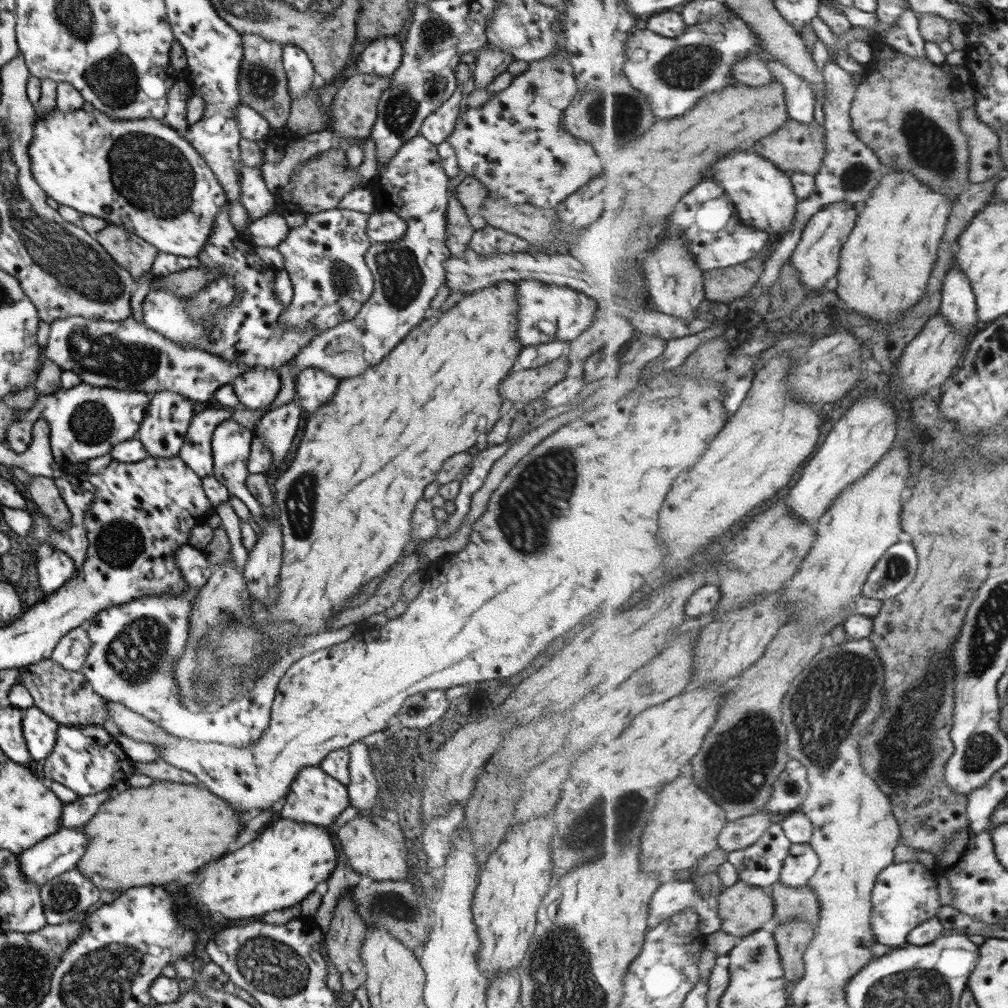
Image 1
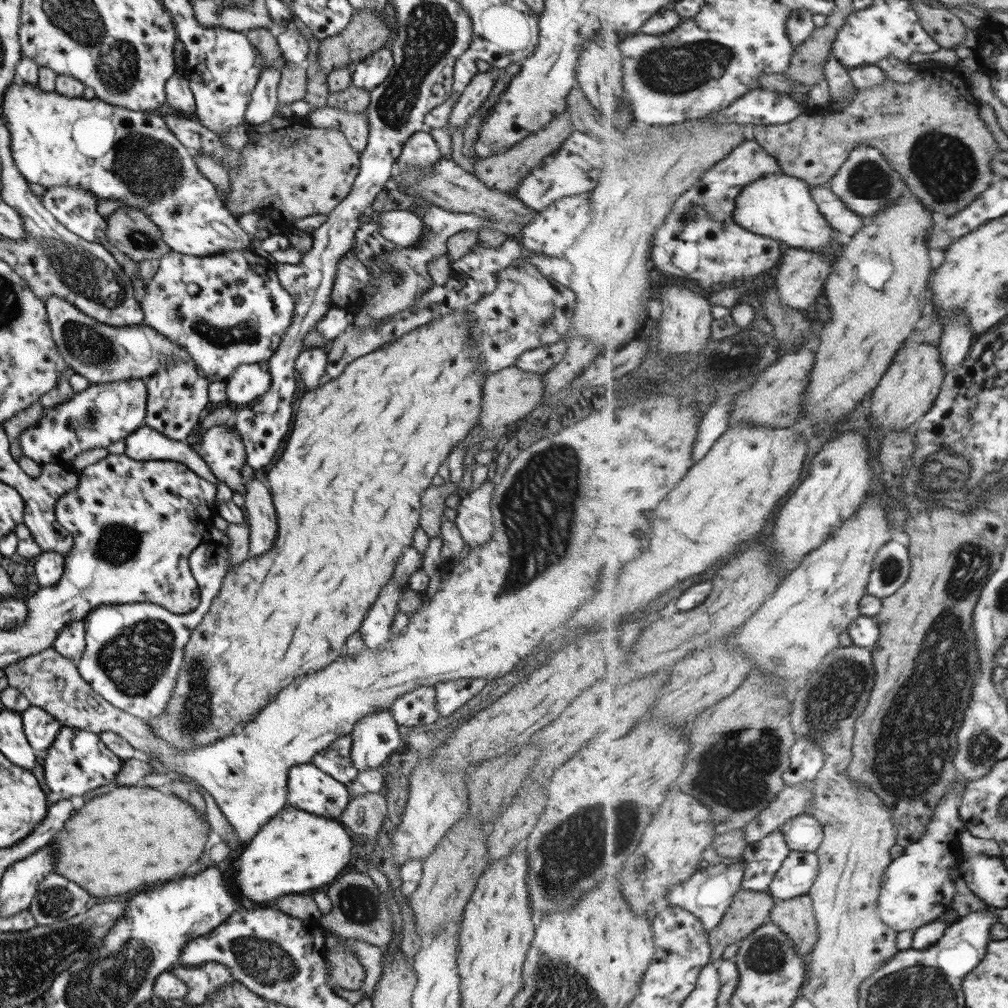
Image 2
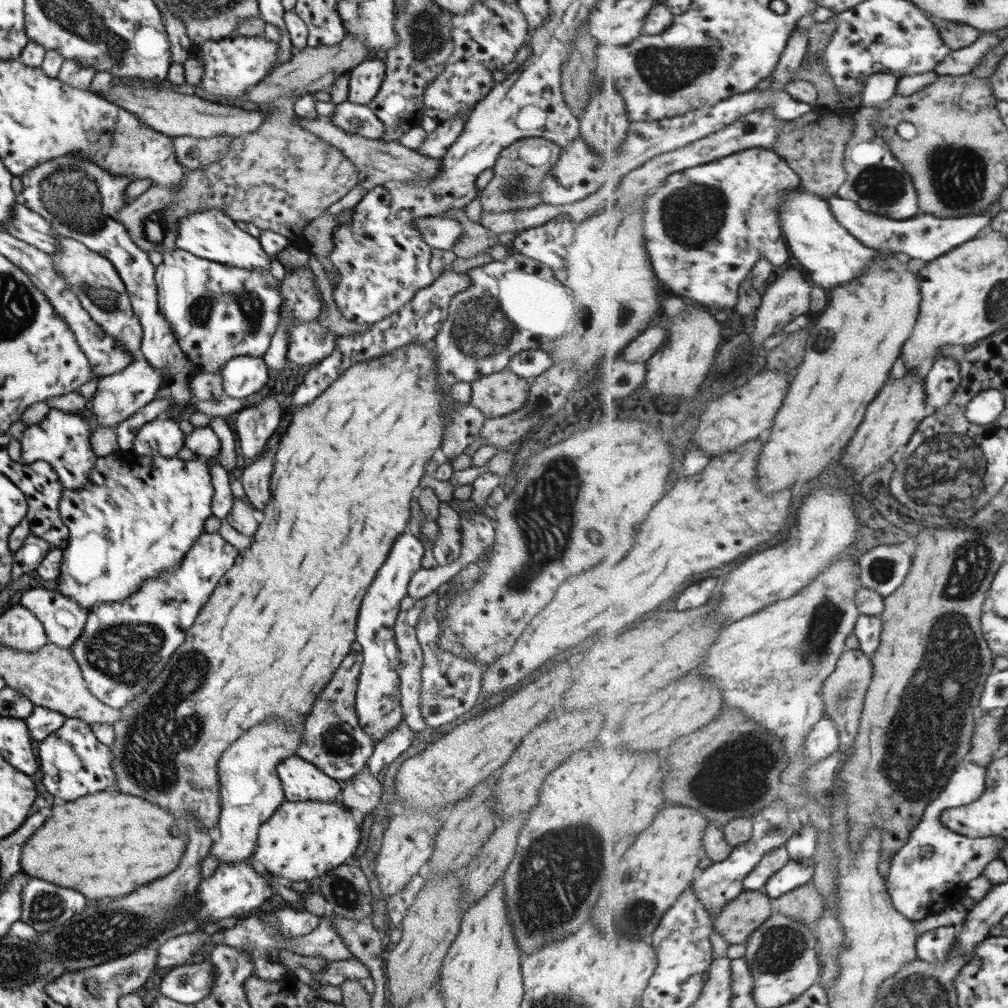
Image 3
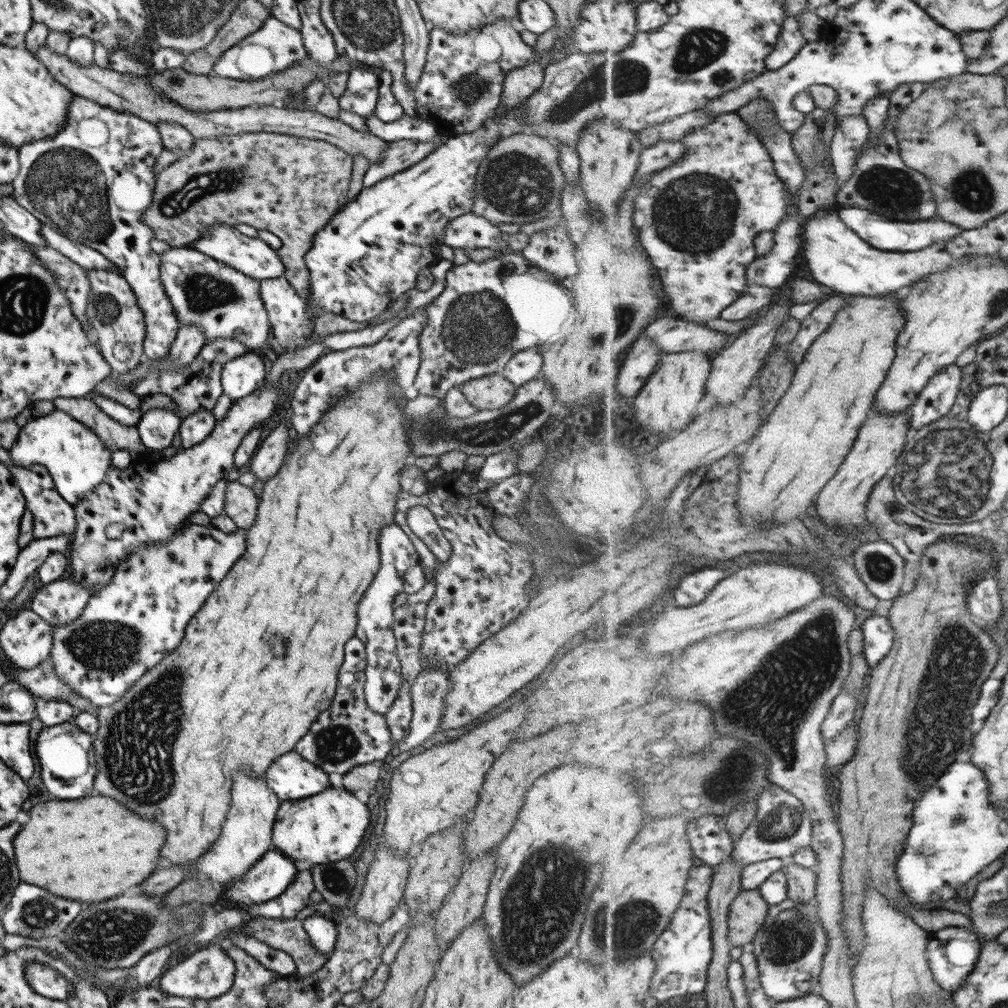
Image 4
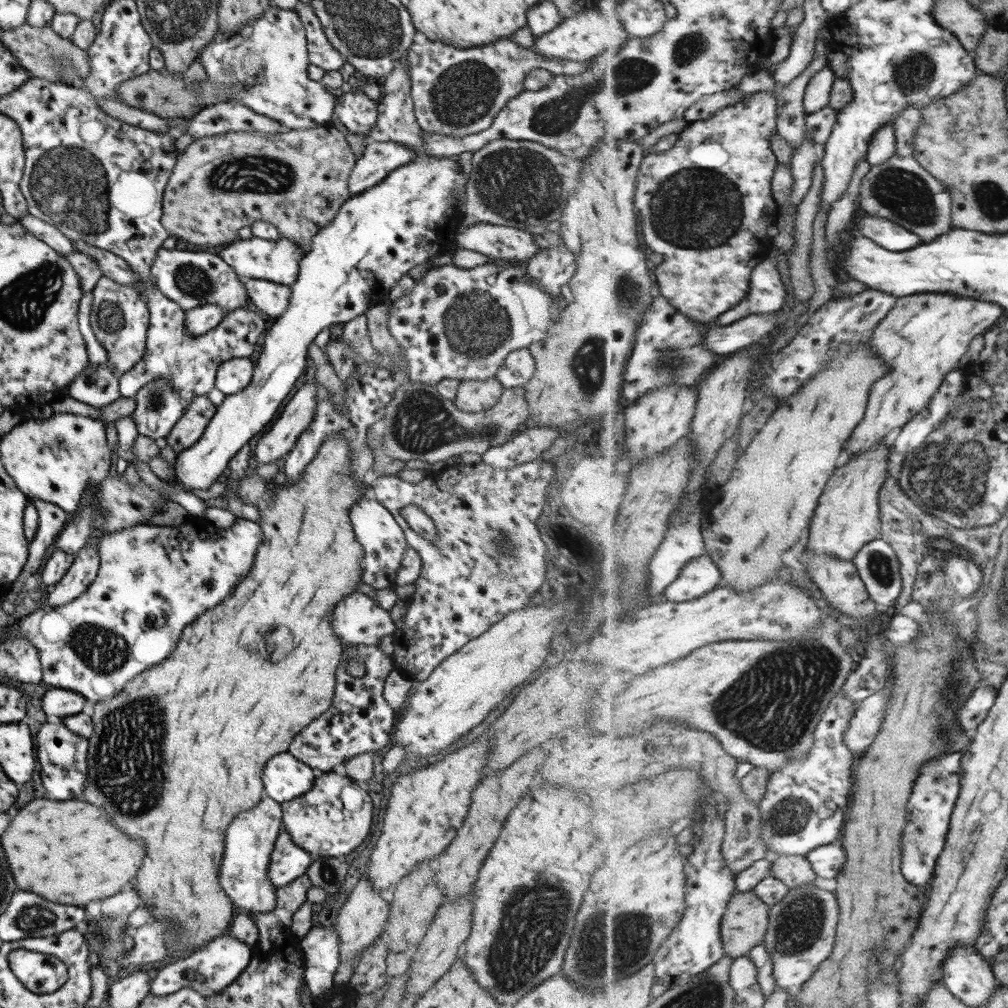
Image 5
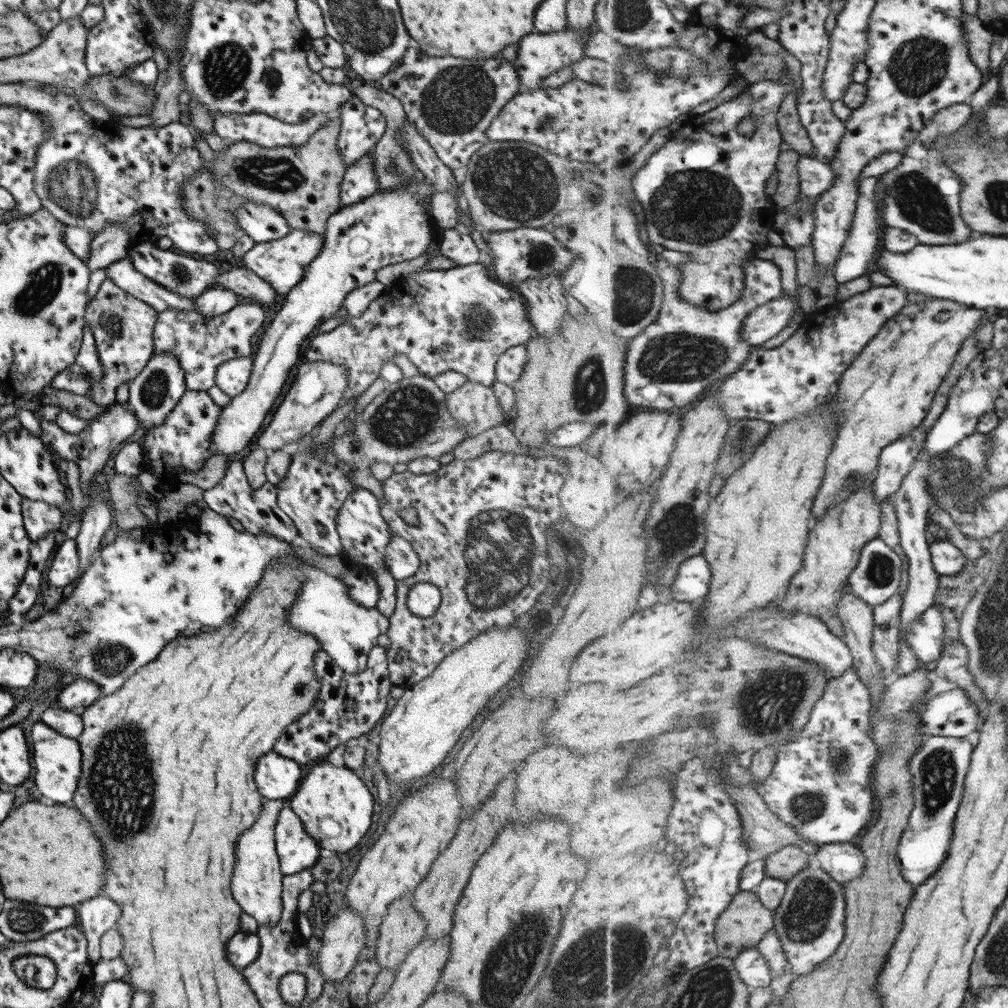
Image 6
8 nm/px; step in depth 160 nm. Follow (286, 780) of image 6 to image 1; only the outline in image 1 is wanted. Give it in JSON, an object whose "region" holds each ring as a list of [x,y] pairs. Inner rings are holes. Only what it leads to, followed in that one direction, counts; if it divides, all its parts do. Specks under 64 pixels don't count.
{"region":[[[305,766],[296,773],[293,782],[289,785],[279,816],[305,824],[331,827],[348,805],[346,786],[325,774],[318,766]]]}

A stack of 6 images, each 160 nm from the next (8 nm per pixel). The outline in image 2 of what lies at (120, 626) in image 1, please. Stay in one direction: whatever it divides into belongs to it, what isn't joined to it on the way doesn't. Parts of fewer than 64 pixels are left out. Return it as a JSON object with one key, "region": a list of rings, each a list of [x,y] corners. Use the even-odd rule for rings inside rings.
{"region":[[[209,540],[200,542],[189,556],[191,576],[200,592],[198,605],[185,614],[173,614],[151,603],[101,605],[82,620],[85,648],[75,660],[79,676],[119,710],[143,721],[164,714],[183,660],[183,649],[220,589],[226,570],[227,548]]]}

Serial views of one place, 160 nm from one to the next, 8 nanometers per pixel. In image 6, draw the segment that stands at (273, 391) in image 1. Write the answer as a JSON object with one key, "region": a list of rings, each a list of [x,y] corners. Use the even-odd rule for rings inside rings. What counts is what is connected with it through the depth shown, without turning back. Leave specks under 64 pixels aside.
{"region":[[[251,356],[226,360],[217,366],[214,384],[228,397],[237,397],[245,389],[251,368]]]}

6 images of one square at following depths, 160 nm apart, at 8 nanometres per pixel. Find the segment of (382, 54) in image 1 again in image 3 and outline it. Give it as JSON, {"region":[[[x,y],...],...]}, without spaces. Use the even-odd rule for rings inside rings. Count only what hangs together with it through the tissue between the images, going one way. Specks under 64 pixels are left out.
{"region":[[[377,57],[363,60],[348,71],[348,93],[346,100],[366,105],[378,91],[385,72],[384,61]]]}

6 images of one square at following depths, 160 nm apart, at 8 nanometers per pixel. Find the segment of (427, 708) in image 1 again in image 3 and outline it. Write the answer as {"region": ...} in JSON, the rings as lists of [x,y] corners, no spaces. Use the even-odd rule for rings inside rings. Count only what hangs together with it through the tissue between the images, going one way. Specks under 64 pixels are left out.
{"region":[[[422,598],[414,601],[413,606],[406,611],[399,611],[393,625],[393,640],[398,650],[398,693],[399,706],[401,707],[402,722],[404,722],[411,730],[421,732],[426,729],[420,709],[420,672],[422,669],[422,650],[415,635],[415,627],[424,602]]]}

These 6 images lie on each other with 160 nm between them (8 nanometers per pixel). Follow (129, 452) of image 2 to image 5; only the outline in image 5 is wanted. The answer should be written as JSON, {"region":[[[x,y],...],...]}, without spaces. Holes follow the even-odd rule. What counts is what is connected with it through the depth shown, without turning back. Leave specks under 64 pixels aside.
{"region":[[[153,378],[132,398],[135,408],[131,414],[138,434],[162,443],[181,417],[185,405],[165,378]]]}

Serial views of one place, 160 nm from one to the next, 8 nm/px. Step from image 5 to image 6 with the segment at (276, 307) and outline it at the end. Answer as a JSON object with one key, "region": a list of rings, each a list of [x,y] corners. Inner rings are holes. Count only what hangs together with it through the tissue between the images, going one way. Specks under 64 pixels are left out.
{"region":[[[220,262],[214,287],[233,291],[236,295],[251,298],[262,307],[273,304],[274,290],[249,269],[230,267]]]}

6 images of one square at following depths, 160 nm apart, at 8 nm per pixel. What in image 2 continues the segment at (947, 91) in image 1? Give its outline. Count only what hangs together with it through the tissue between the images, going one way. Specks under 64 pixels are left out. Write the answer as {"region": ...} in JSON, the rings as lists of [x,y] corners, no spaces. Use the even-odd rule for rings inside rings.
{"region":[[[919,71],[917,78],[908,83],[889,80],[873,88],[859,89],[853,104],[842,112],[831,112],[827,116],[805,112],[786,123],[754,125],[751,128],[752,139],[777,159],[783,173],[803,179],[811,187],[828,186],[854,148],[862,144],[875,146],[884,154],[889,165],[901,174],[912,194],[919,197],[925,206],[934,213],[953,217],[975,202],[998,179],[991,164],[1001,150],[987,124],[979,116],[979,105],[965,102],[955,92],[955,88],[953,92],[945,92],[947,88],[941,86],[939,94],[943,92],[943,96],[927,96],[929,84],[933,86],[933,82],[933,74]]]}

